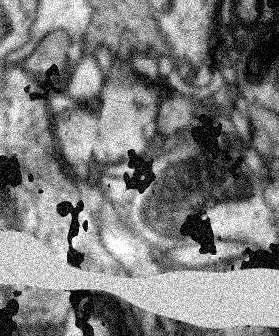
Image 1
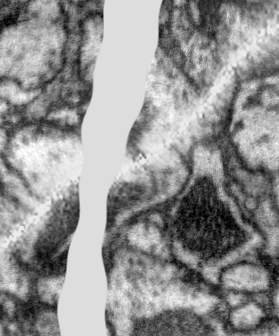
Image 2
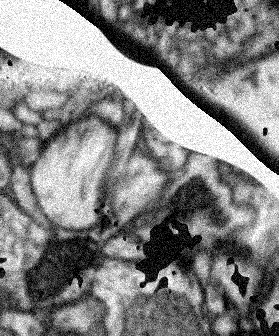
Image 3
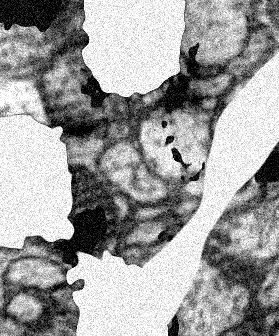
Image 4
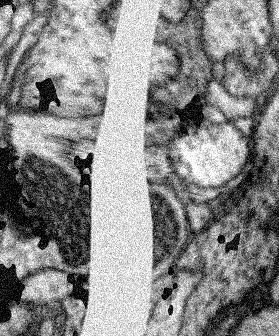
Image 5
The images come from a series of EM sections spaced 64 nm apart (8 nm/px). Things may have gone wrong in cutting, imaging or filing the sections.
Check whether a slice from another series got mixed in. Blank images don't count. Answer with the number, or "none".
none

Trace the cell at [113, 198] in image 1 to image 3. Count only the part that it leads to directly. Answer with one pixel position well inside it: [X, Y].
[122, 249]

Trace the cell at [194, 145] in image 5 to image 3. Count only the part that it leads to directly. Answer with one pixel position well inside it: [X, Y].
[64, 189]

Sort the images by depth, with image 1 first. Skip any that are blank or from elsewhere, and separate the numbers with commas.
1, 5, 4, 2, 3

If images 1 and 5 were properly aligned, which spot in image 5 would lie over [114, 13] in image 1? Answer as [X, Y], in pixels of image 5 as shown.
[181, 41]

